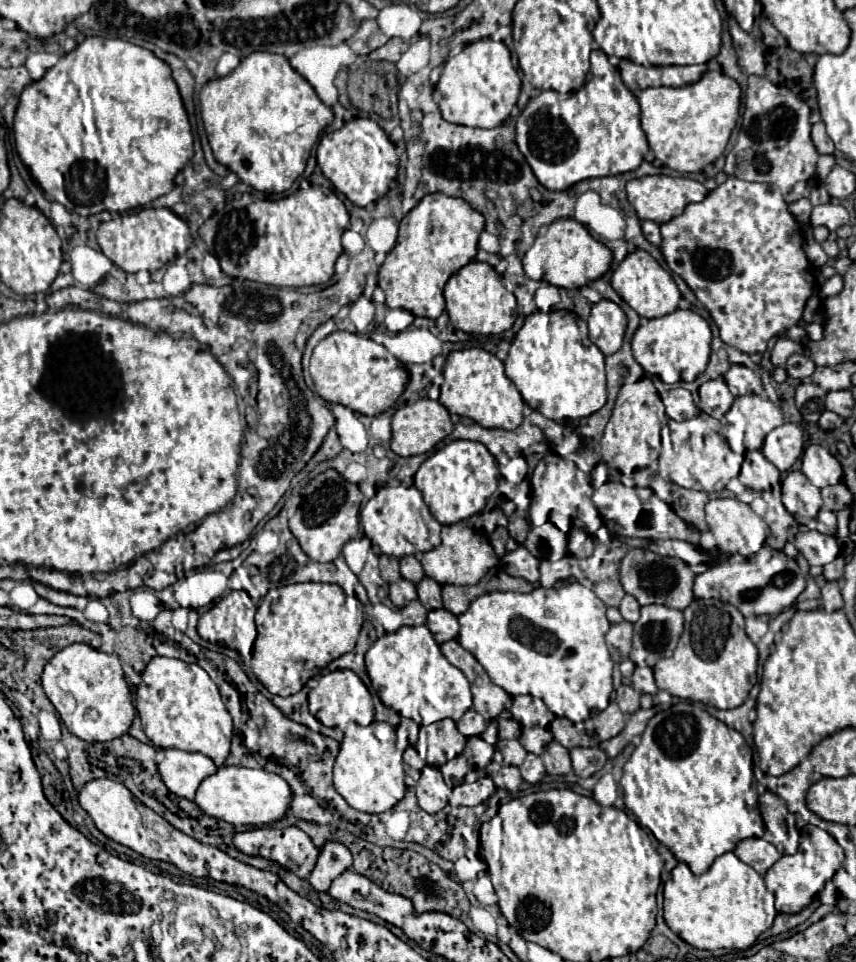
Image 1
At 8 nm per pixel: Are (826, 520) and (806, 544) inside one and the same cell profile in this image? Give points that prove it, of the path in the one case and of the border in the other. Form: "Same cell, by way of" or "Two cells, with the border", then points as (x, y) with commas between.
Two cells, with the border (810, 529), (817, 530), (817, 532), (820, 532), (821, 534), (836, 536)

